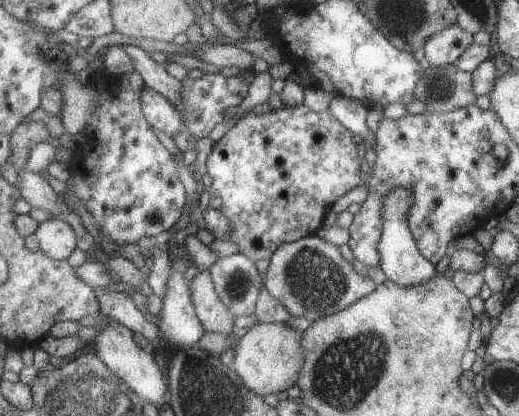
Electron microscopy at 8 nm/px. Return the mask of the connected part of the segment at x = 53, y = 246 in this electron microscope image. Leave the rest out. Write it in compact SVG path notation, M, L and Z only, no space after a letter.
M58 218L44 220L37 229L40 249L55 260L66 260L76 249L74 227Z

